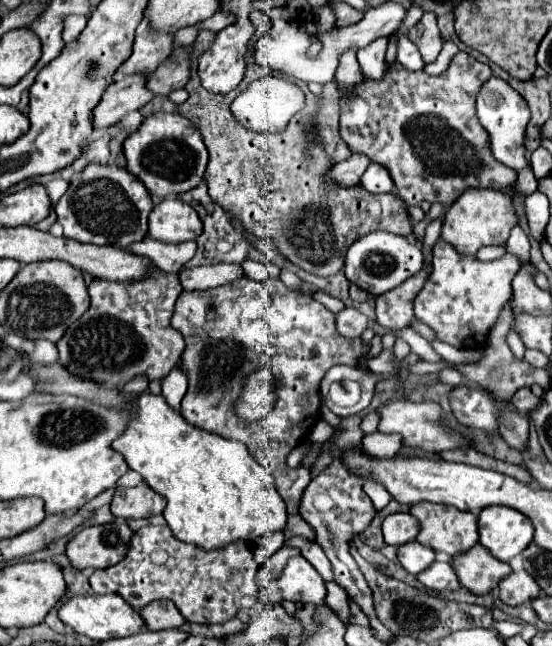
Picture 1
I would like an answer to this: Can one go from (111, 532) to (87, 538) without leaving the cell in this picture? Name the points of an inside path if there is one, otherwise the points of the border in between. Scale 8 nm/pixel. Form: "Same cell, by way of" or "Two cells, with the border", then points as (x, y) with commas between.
Same cell, by way of (96, 531)

